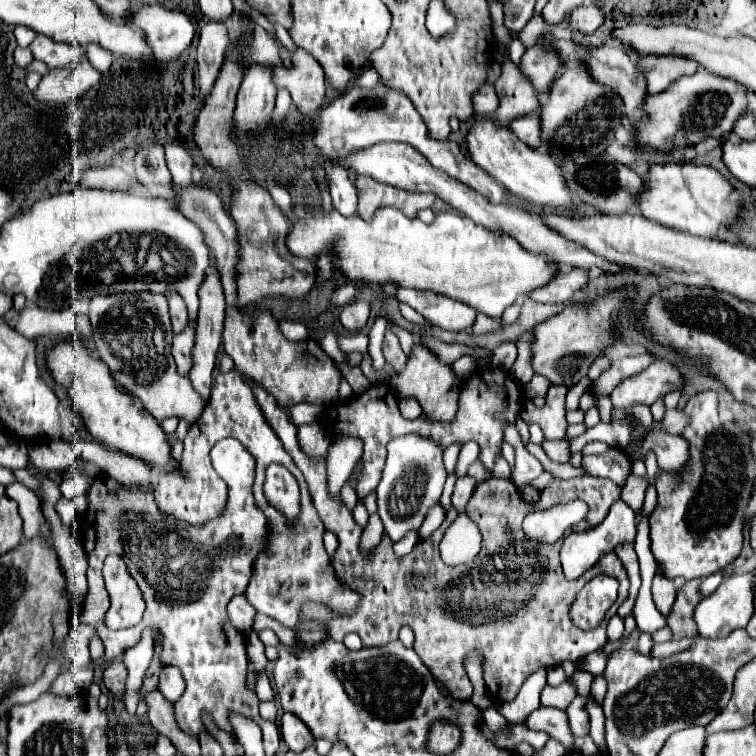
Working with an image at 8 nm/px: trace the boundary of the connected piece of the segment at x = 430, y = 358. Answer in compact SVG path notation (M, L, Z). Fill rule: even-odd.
M419 342L413 346L413 354L407 366L399 372L399 376L391 376L389 386L397 396L415 398L423 408L423 418L431 422L449 422L457 414L457 396L461 392L461 382L457 382L453 370L447 364L441 364L425 346Z

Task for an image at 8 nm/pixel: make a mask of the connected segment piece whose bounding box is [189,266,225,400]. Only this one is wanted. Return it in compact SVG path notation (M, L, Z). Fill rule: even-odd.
M209 266L207 278L199 288L199 300L201 300L201 306L199 306L199 318L197 318L193 368L189 370L189 380L195 388L195 392L203 400L209 400L209 392L211 392L211 384L213 384L213 368L215 368L215 358L217 358L217 350L221 344L221 332L223 332L223 320L225 320L225 296L223 296L221 280L219 280L217 272L213 270L213 266Z

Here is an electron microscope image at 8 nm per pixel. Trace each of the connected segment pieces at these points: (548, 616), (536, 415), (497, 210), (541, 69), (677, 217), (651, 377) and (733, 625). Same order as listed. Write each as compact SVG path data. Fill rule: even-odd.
M253 384L253 392L267 422L301 468L321 522L339 538L339 548L331 558L335 574L343 580L343 586L361 594L357 612L349 616L333 614L327 606L317 602L303 604L303 616L307 620L321 620L333 640L341 642L347 632L357 632L363 646L383 646L389 642L389 630L399 630L399 626L407 624L415 634L413 650L453 698L471 698L471 682L463 662L469 652L478 650L485 657L483 674L486 686L492 695L503 702L513 700L527 676L541 666L549 668L563 664L565 660L581 662L589 652L607 644L607 620L625 602L629 592L627 572L621 564L597 566L597 576L607 574L619 580L619 596L595 630L585 632L577 628L569 620L569 608L583 584L565 580L559 560L561 544L531 544L531 540L525 538L521 522L525 514L537 506L527 504L511 480L489 478L479 482L467 504L467 516L483 534L483 546L473 564L447 566L439 556L439 542L457 518L453 508L439 530L435 530L431 538L417 544L411 554L397 558L393 542L389 542L389 536L383 536L381 544L369 556L361 556L359 538L363 530L343 502L327 494L325 460L309 460L299 448L297 426L289 422L287 412L277 408L273 396L269 396L263 388ZM495 574L501 574L499 584L495 582Z
M551 386L547 392L547 404L540 408L535 406L526 407L524 404L520 416L527 424L535 422L541 426L545 440L563 440L567 434L568 423L565 411L565 386Z
M399 142L375 144L371 148L349 154L347 158L335 160L335 164L343 166L345 170L357 172L357 174L373 176L377 182L391 184L391 186L397 186L403 190L433 192L435 196L439 196L441 200L445 200L447 204L451 204L459 212L463 212L465 216L469 216L475 224L481 224L483 228L489 228L491 232L505 232L507 236L513 236L527 252L543 254L547 260L553 260L553 264L557 264L557 266L579 266L585 270L599 268L605 276L629 270L627 266L617 266L609 260L601 260L601 256L595 256L587 248L581 248L579 244L563 238L559 232L555 232L553 228L543 224L543 220L539 220L537 214L531 214L531 212L523 210L521 206L517 206L517 202L513 202L513 198L507 198L505 204L489 204L483 196L479 196L477 192L473 192L471 188L461 184L459 180L453 180L453 178L445 176L445 172L433 168L429 164L429 160L425 156L421 156L421 152L417 152L411 144L399 144Z
M535 44L533 48L525 50L519 68L521 72L525 72L525 76L531 80L531 84L537 88L539 94L547 94L553 78L559 72L559 56L555 50L543 46L543 44Z
M653 164L649 170L649 180L645 184L645 190L641 192L641 200L639 200L639 212L641 216L649 218L649 220L657 220L659 224L669 226L675 230L681 230L692 236L701 236L712 238L717 232L717 226L729 226L735 218L737 212L741 210L741 202L739 200L731 200L729 194L733 192L731 182L717 172L711 166L695 166L695 164Z
M657 360L637 376L629 376L621 384L617 384L617 388L613 388L609 398L615 408L631 408L633 402L651 406L657 398L681 386L683 378L679 370L665 360Z
M755 574L725 578L711 596L703 598L697 604L693 614L693 620L697 624L697 634L701 638L721 638L721 636L729 636L729 632L737 628L745 628L749 618L753 616L753 584L755 584Z

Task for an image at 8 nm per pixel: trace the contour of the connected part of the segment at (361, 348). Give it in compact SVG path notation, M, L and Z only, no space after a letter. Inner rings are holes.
M361 330L357 334L337 334L337 344L345 354L349 354L349 352L361 352L363 354L369 346L367 330Z

